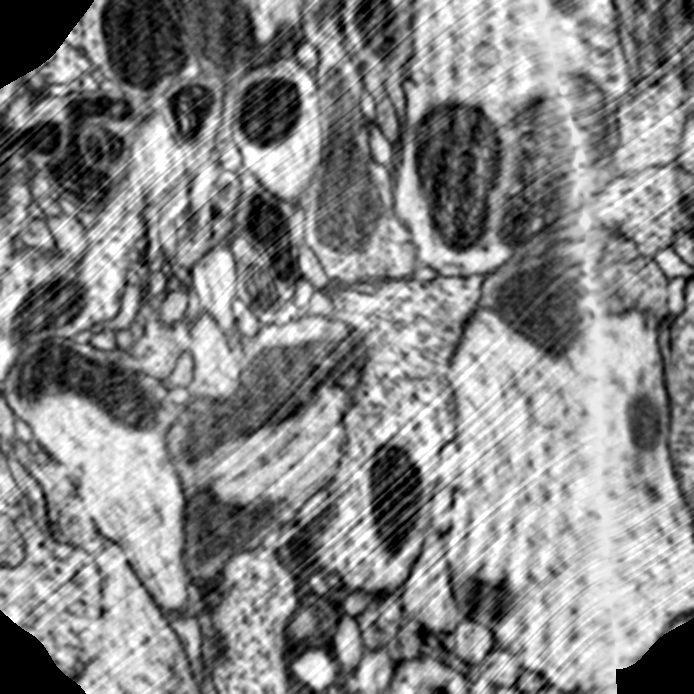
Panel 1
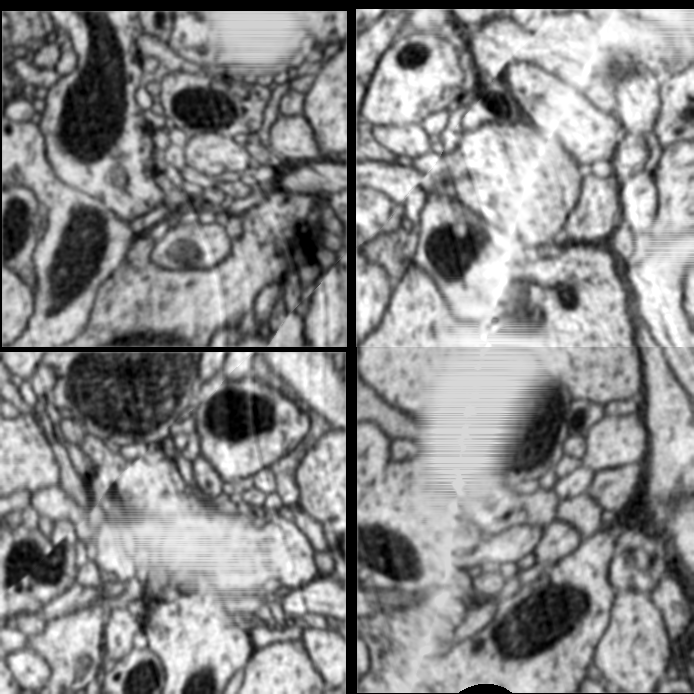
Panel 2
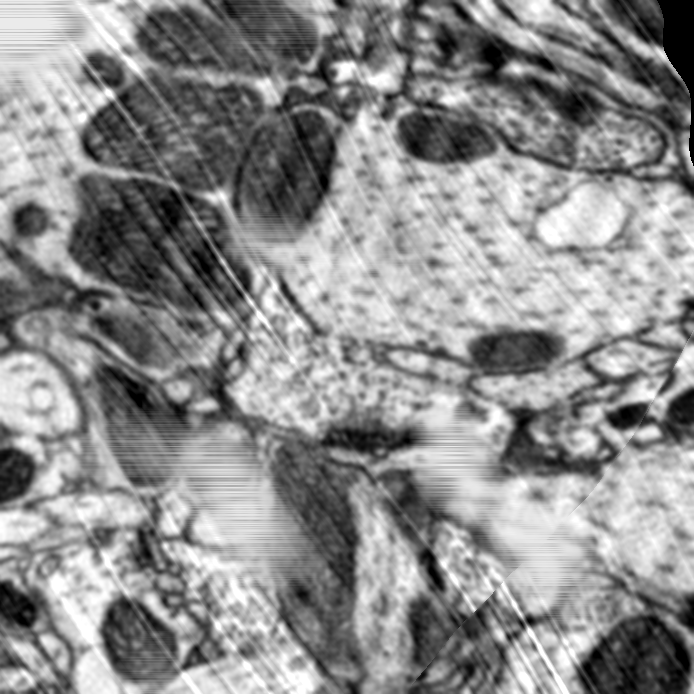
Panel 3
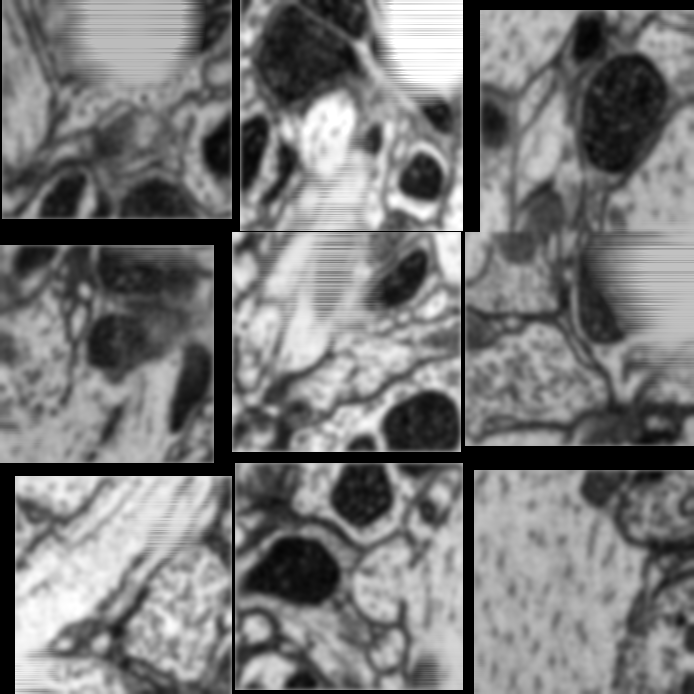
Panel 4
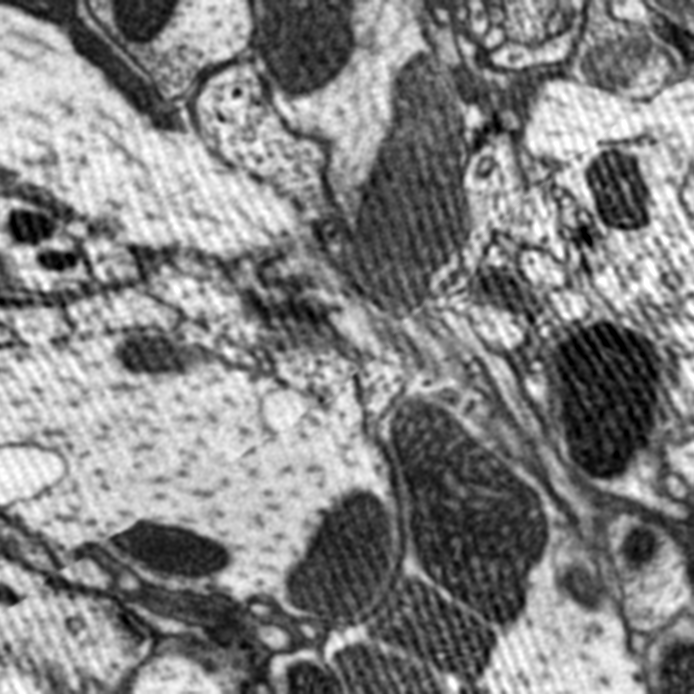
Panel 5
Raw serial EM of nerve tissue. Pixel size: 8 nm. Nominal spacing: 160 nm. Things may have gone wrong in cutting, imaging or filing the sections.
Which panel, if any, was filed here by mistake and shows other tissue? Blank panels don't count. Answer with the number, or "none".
2

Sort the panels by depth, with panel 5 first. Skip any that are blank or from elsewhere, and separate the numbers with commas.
5, 3, 1, 4

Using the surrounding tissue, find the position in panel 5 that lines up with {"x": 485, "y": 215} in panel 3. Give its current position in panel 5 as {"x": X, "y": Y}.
{"x": 107, "y": 488}

